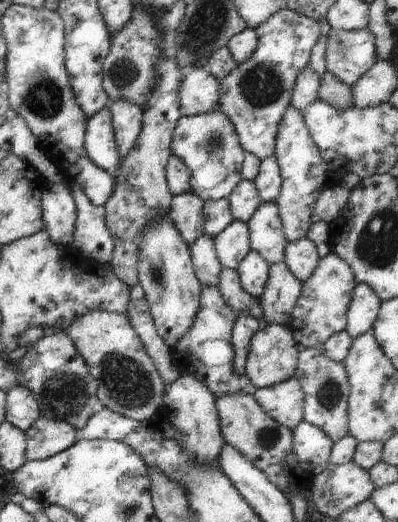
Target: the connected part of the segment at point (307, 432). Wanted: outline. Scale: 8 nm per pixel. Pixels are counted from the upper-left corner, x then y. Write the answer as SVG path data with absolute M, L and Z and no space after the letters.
M305 420L292 430L293 451L303 470L311 475L325 471L331 461L334 441Z

